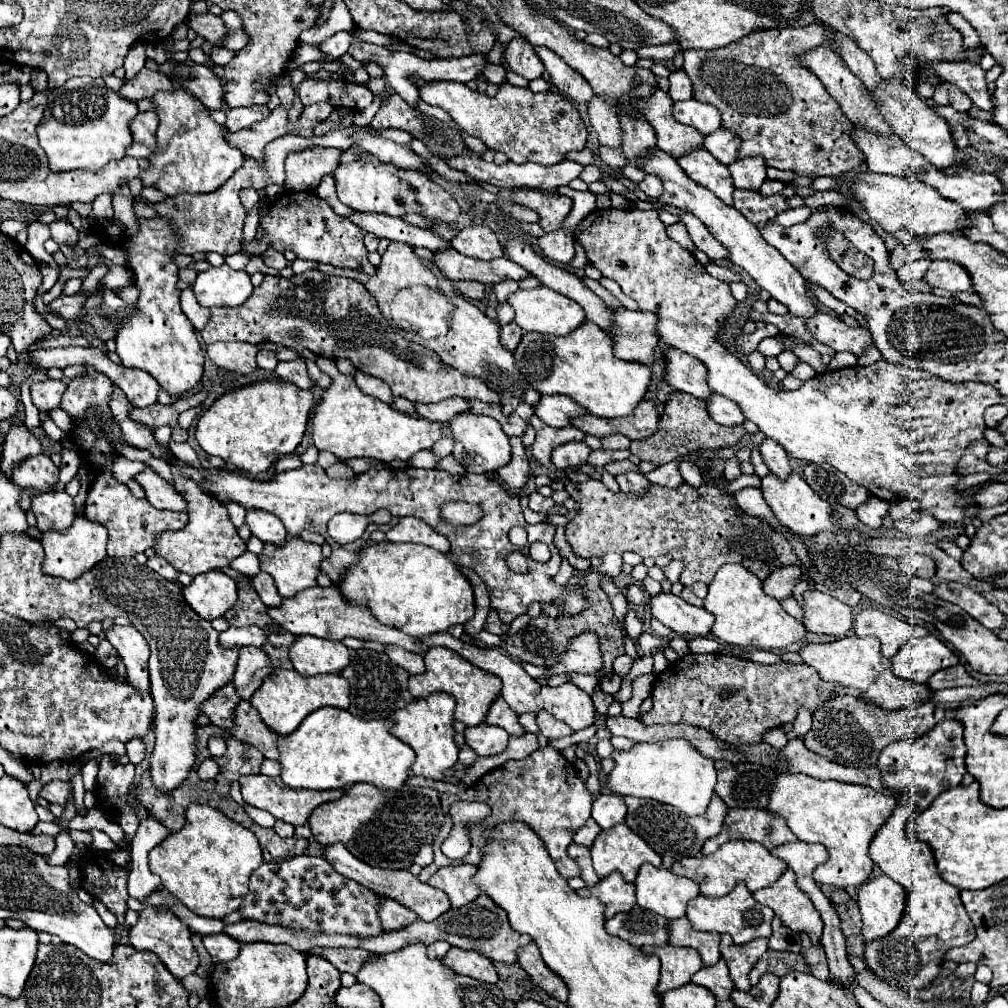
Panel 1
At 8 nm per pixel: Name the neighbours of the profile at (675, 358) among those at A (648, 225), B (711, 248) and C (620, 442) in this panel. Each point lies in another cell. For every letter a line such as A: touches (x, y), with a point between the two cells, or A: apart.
A: touches (699, 360)
B: apart
C: apart

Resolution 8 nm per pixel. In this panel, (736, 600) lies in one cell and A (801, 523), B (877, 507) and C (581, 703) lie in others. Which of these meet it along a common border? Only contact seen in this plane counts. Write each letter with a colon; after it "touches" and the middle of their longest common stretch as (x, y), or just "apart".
A: apart
B: apart
C: apart

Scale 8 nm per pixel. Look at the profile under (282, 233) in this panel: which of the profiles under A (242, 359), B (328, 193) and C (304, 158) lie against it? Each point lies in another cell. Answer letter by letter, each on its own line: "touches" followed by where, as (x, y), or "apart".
A: apart
B: touches (329, 205)
C: touches (299, 191)

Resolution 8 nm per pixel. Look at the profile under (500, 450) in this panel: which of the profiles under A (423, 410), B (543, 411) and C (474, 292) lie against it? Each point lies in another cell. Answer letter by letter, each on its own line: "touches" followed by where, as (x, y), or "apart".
A: touches (457, 414)
B: apart
C: apart

